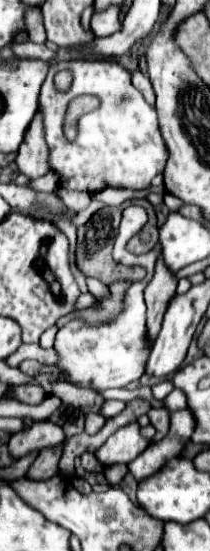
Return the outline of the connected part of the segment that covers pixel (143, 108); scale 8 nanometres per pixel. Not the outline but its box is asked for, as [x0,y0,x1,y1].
[39,59,169,193]

